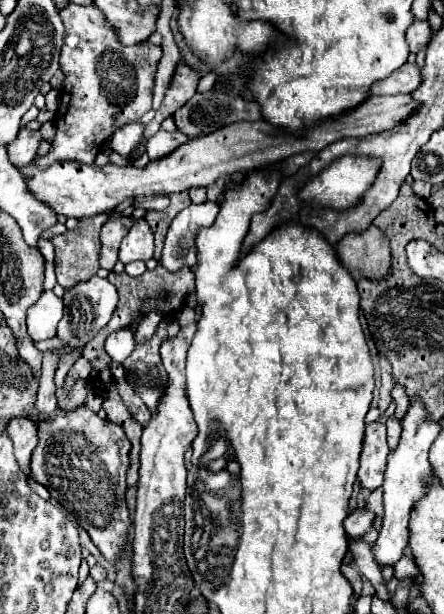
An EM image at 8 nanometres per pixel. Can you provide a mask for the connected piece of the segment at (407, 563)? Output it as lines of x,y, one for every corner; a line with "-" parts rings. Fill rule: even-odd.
404,554
398,562
396,562
396,566
394,566
394,578
390,580
390,592
394,594
394,590
396,590
396,586
398,586
398,582
402,580
402,578
406,578
406,576
420,576
420,570
418,570
418,566
416,566
416,562
414,562
414,558
410,556
410,554

